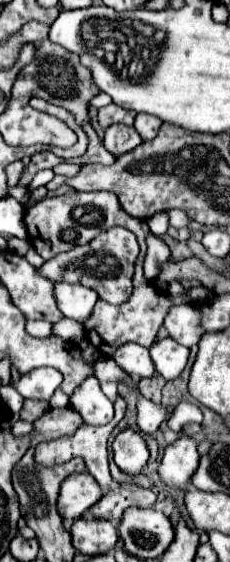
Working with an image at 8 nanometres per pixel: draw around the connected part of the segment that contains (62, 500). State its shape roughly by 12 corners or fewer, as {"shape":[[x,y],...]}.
{"shape":[[88,472],[60,486],[58,514],[78,520],[100,498]]}

